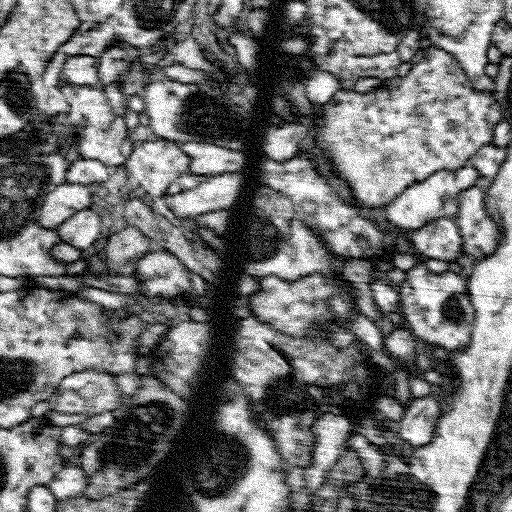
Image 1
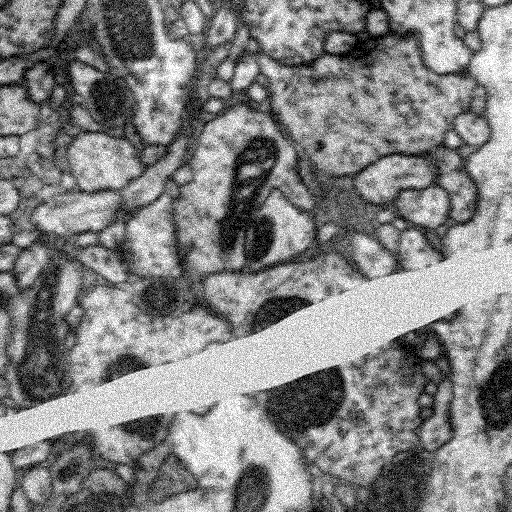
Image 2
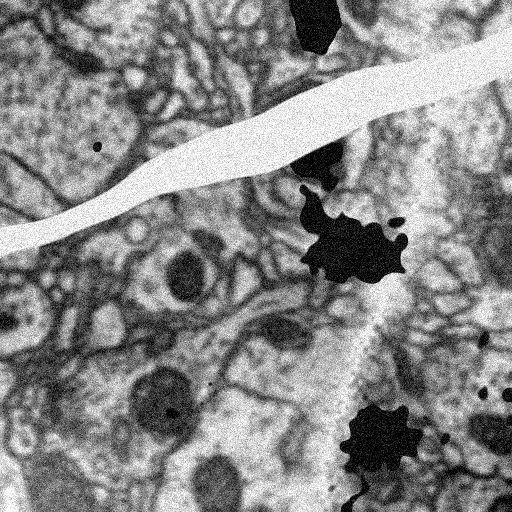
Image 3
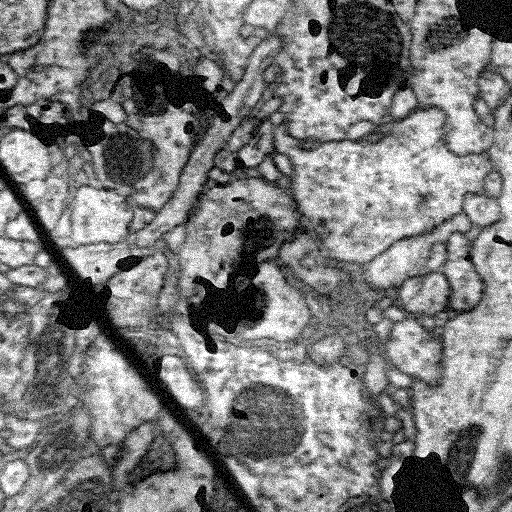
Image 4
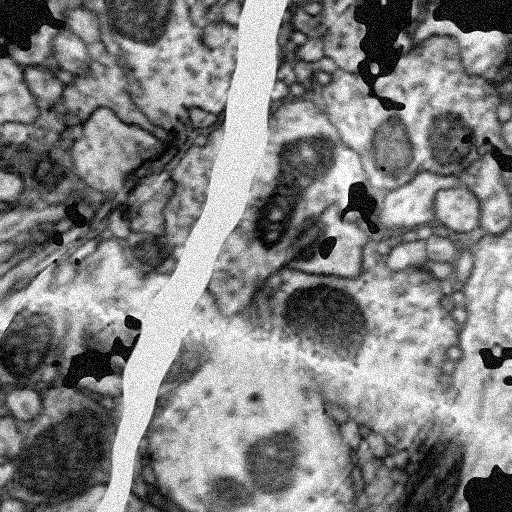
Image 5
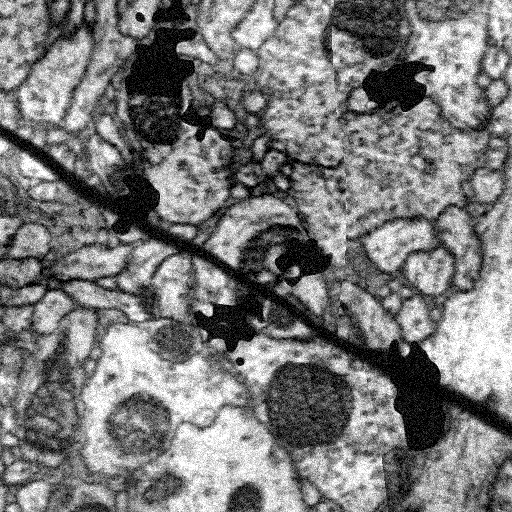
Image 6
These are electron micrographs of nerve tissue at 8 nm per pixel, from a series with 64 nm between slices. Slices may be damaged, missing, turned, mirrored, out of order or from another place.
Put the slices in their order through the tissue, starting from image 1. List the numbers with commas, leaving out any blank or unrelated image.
1, 3, 4, 2, 6, 5

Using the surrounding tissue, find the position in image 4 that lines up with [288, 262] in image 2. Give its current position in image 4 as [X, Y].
[275, 344]

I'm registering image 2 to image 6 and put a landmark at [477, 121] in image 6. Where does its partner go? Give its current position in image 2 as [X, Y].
[457, 72]

